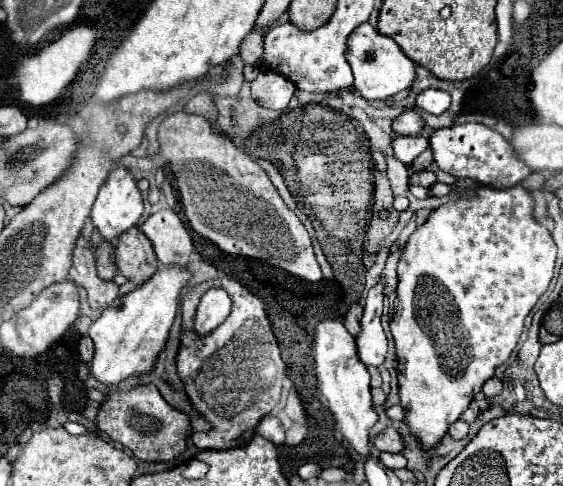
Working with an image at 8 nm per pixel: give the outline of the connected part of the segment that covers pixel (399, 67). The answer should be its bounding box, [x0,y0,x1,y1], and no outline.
[346,23,418,99]

